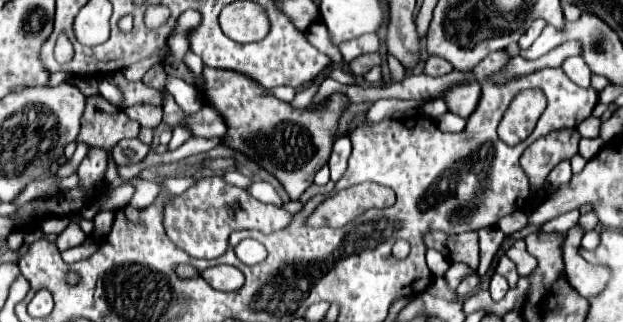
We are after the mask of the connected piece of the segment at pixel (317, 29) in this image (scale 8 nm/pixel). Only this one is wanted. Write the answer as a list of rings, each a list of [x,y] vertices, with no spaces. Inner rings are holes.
[[[317,21],[317,23],[309,25],[305,31],[305,37],[309,39],[309,43],[313,47],[317,47],[321,53],[325,53],[331,59],[331,63],[341,63],[341,53],[339,48],[332,43],[329,29],[325,27],[325,23]]]

